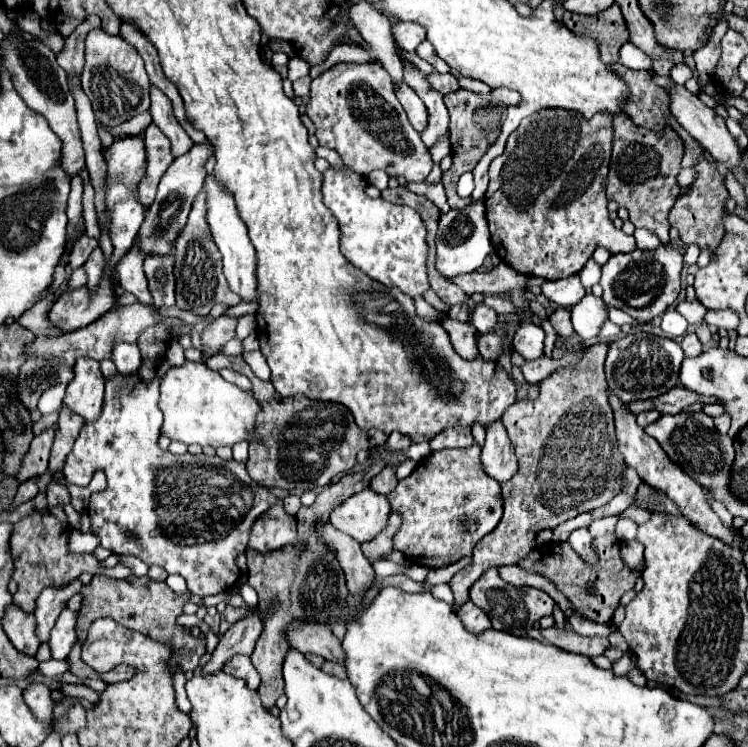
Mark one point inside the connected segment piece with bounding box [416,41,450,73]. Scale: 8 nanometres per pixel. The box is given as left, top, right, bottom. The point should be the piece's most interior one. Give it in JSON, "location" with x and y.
{"location":[425,50]}

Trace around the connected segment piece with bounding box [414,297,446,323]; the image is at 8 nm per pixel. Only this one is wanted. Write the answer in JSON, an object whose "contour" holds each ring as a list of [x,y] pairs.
{"contour":[[[416,297],[416,311],[418,311],[418,317],[422,317],[424,321],[436,321],[436,323],[442,323],[444,321],[444,313],[440,313],[438,309],[434,309],[430,303],[426,303],[422,297]]]}

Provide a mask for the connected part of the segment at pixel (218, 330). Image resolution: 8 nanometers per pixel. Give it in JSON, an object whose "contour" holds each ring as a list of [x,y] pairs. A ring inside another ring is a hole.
{"contour":[[[222,313],[210,327],[206,327],[206,331],[202,333],[202,341],[208,347],[208,355],[218,353],[218,349],[234,337],[236,323],[238,323],[238,317],[230,317]]]}

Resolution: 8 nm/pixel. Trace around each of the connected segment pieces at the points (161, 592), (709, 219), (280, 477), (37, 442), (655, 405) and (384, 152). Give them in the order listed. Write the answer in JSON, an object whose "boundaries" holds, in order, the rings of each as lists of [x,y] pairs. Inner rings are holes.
{"boundaries":[[[[94,575],[92,581],[82,587],[80,593],[84,599],[82,599],[82,607],[78,611],[78,623],[76,623],[78,643],[74,643],[66,661],[70,663],[70,671],[84,683],[96,679],[98,675],[90,667],[86,667],[86,663],[80,659],[80,647],[86,639],[88,627],[100,617],[110,617],[116,623],[132,631],[138,631],[142,635],[148,635],[156,641],[168,641],[172,645],[172,663],[170,663],[172,671],[176,663],[184,671],[196,669],[200,657],[206,653],[204,639],[194,639],[192,635],[186,635],[180,625],[176,625],[176,617],[182,615],[182,605],[188,601],[188,597],[174,593],[166,583],[156,583],[156,581],[150,581],[148,577],[134,577],[134,575],[130,579],[110,579],[104,575]]],[[[704,157],[700,163],[694,167],[698,171],[698,179],[694,181],[692,189],[676,201],[676,205],[670,211],[670,225],[680,231],[680,239],[684,243],[698,243],[700,247],[710,247],[712,251],[724,237],[724,227],[722,227],[722,215],[724,215],[724,201],[728,197],[728,191],[722,183],[722,175],[718,173],[714,163],[708,163]]],[[[214,355],[206,359],[206,365],[214,371],[224,367],[234,369],[246,377],[250,377],[254,385],[254,397],[260,403],[260,413],[256,415],[254,439],[250,441],[250,457],[248,457],[248,475],[262,487],[280,487],[288,491],[310,491],[322,489],[328,485],[338,473],[346,473],[356,465],[356,455],[362,449],[380,447],[386,443],[386,435],[376,429],[360,429],[354,423],[352,413],[334,401],[308,399],[304,395],[280,397],[274,391],[272,383],[260,381],[242,355]]],[[[54,427],[46,429],[42,435],[34,437],[30,443],[28,453],[22,459],[22,467],[16,475],[18,483],[24,483],[26,479],[32,477],[40,477],[46,473],[48,469],[48,459],[50,459],[50,449],[52,449],[52,441],[54,441]]],[[[674,387],[656,399],[632,401],[626,405],[626,409],[632,411],[634,415],[638,415],[640,411],[648,411],[648,409],[656,409],[658,413],[664,415],[664,413],[682,413],[682,411],[702,411],[702,407],[708,403],[722,403],[722,401],[706,399],[706,395],[698,395],[684,387]]],[[[338,63],[322,75],[318,75],[312,81],[310,105],[306,109],[306,115],[316,127],[316,137],[320,145],[334,149],[352,171],[362,173],[364,177],[374,169],[382,169],[390,177],[404,177],[408,183],[412,183],[424,181],[432,171],[430,151],[424,147],[420,135],[408,123],[406,113],[400,101],[396,99],[394,83],[380,63]]]]}

